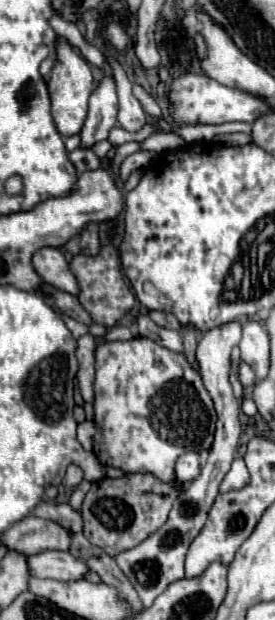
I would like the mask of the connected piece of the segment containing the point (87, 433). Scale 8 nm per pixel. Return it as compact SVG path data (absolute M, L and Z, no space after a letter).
M83 420L77 428L77 438L79 438L79 442L85 450L93 450L93 446L91 446L93 444L93 434L95 434L93 420Z

